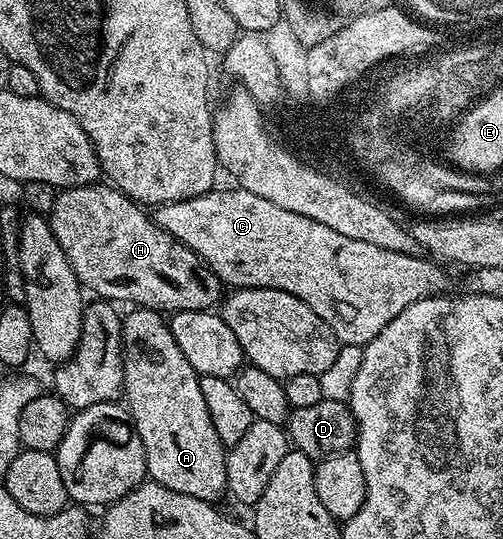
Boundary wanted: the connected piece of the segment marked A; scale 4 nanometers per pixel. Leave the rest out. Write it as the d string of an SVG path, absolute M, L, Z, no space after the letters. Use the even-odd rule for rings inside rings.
M134 308L129 315L128 313L122 320L122 348L124 357L124 381L125 389L124 396L127 404L127 409L130 413L130 420L136 432L139 433L140 440L143 441L144 453L145 453L145 468L146 474L150 477L150 480L155 483L163 485L165 488L174 489L177 493L184 493L191 497L197 497L199 500L205 500L207 502L216 502L217 497L226 492L226 463L225 457L227 454L224 444L221 442L221 438L215 430L215 425L211 422L211 415L207 410L207 403L203 398L203 391L201 385L200 375L197 374L197 370L184 356L183 351L179 349L178 343L174 339L174 335L171 334L168 327L168 322L164 319L164 316L154 311L152 308Z

